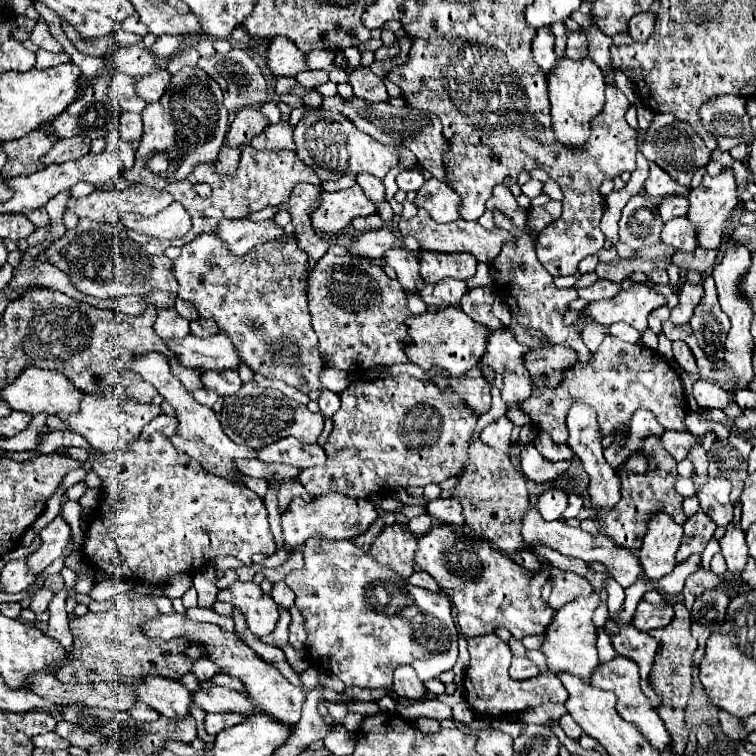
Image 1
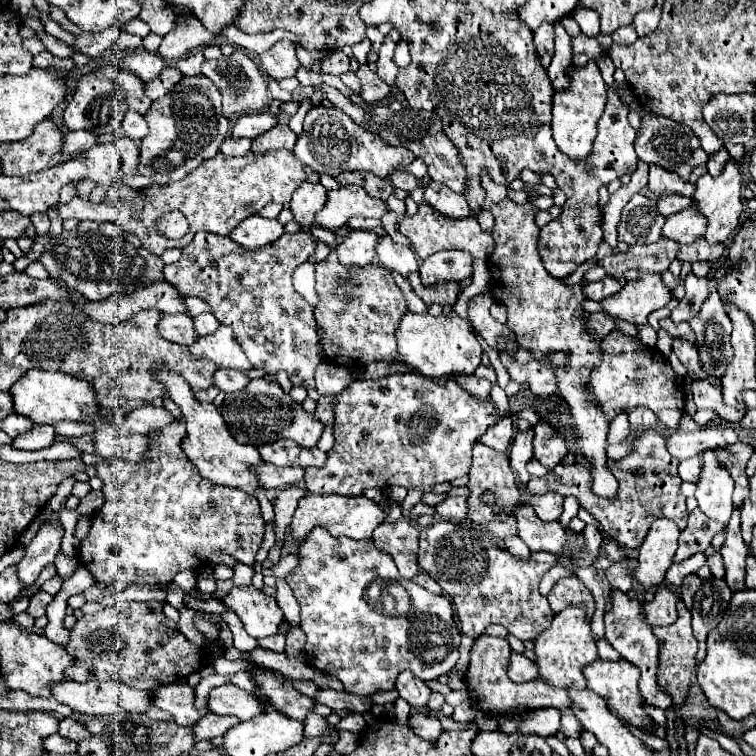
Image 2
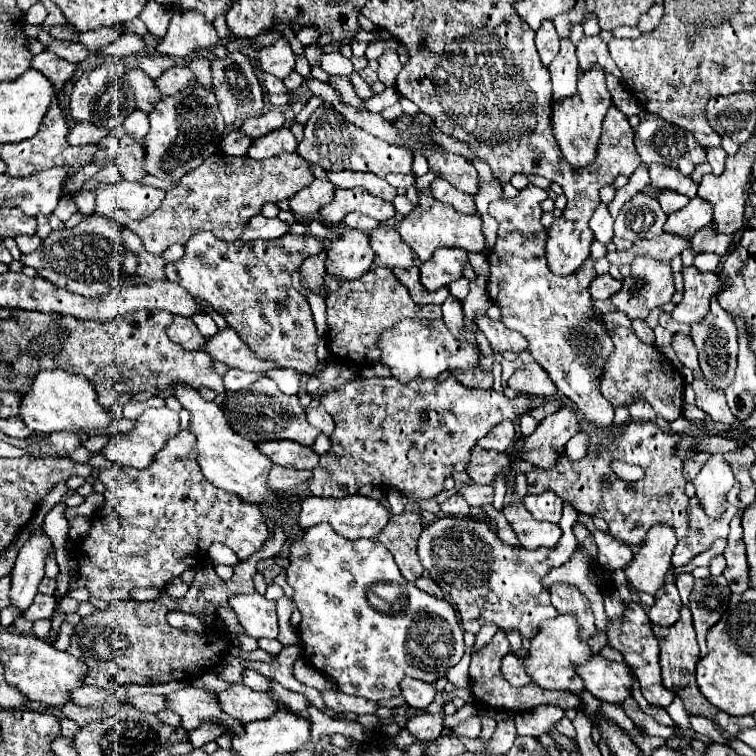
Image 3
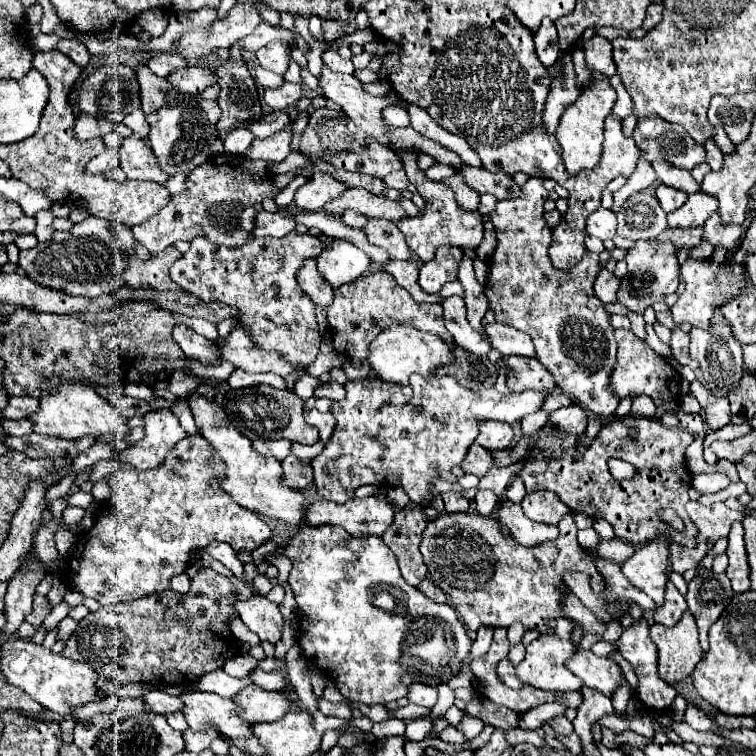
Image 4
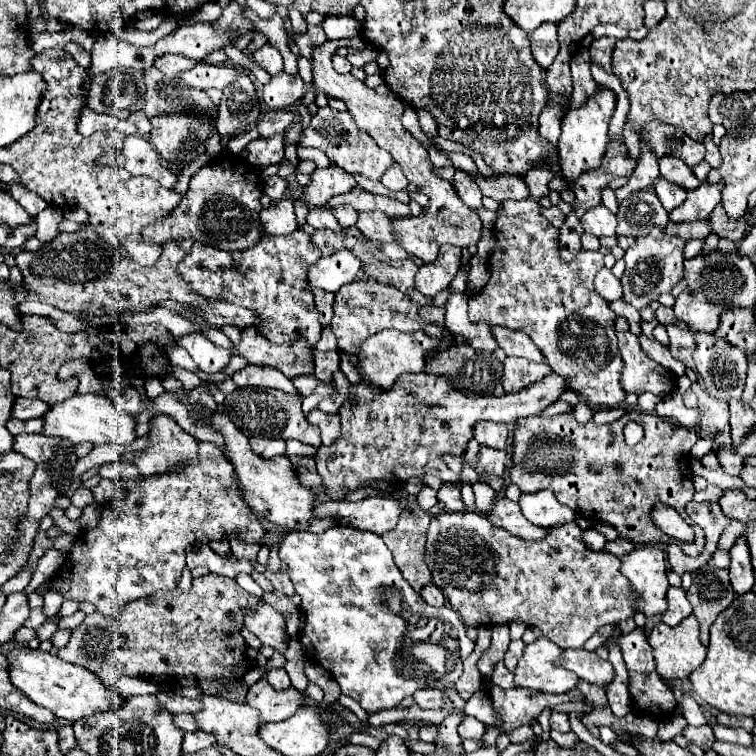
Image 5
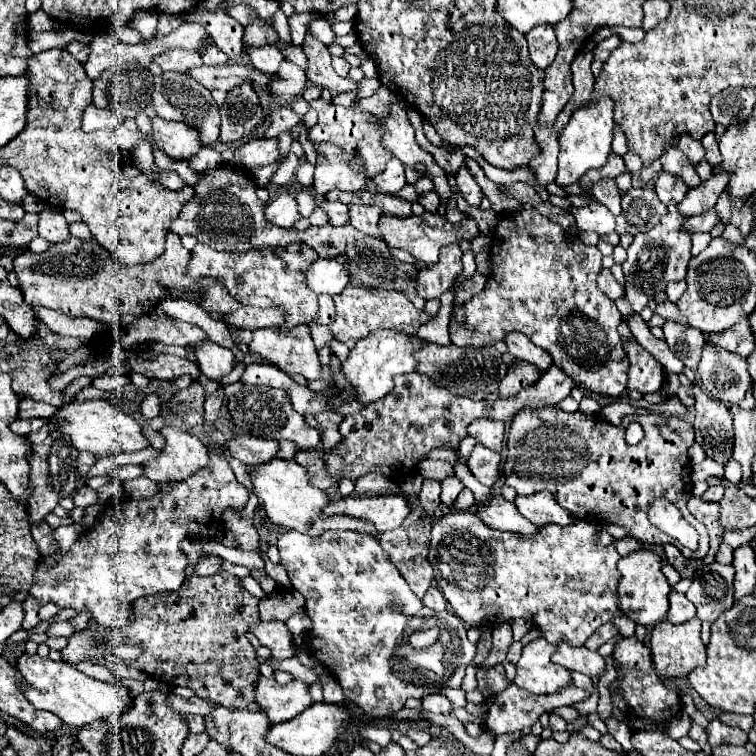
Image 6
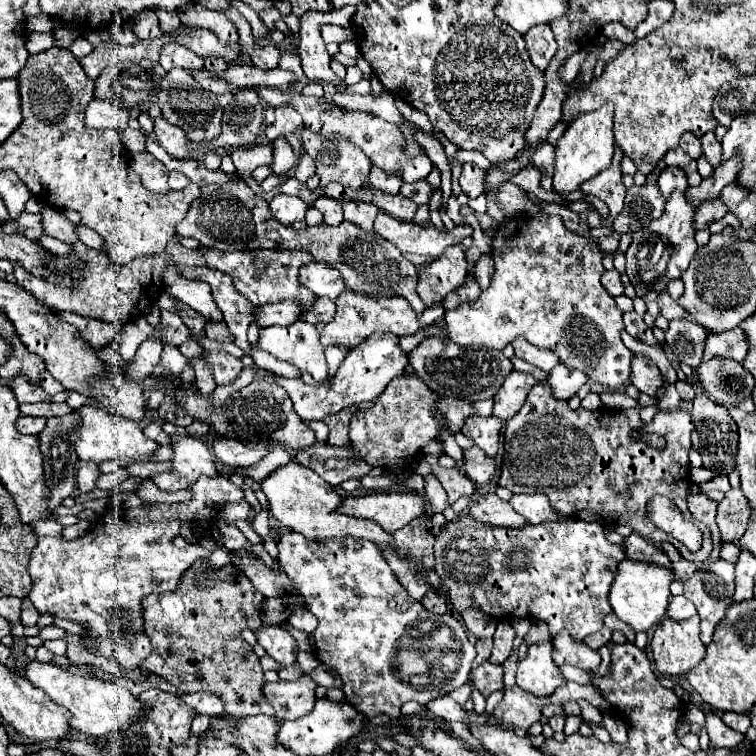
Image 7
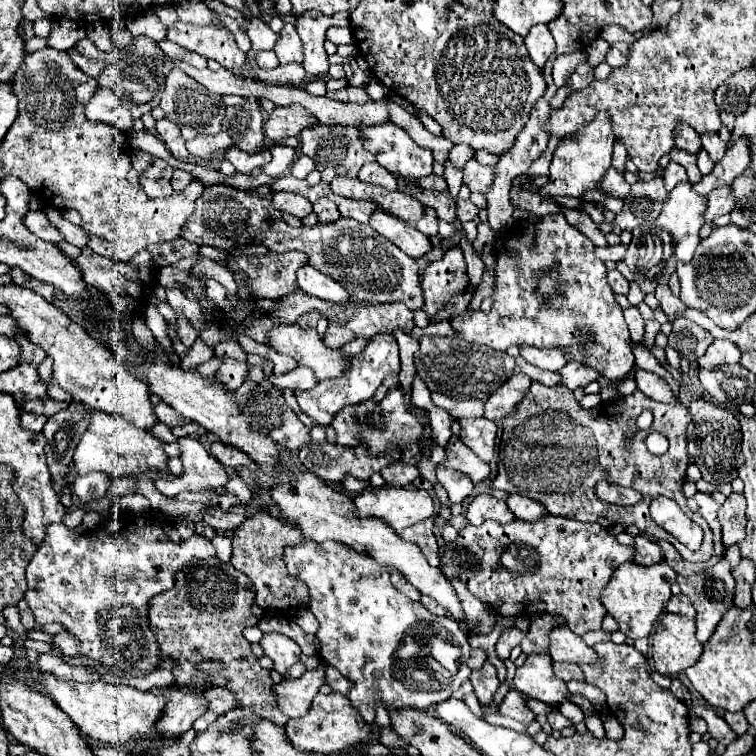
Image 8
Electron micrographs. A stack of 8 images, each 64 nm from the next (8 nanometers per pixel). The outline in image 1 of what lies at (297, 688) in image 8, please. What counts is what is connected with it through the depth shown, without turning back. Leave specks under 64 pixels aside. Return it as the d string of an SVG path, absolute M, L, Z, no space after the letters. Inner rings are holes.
M220 686L198 688L192 692L192 704L200 706L204 712L240 712L250 714L252 700L246 694L226 690Z

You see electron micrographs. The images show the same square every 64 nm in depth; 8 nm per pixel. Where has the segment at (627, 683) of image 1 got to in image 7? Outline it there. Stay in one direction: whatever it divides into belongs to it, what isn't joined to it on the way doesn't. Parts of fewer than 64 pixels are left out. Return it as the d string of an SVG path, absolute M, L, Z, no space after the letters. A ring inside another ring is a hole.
M560 632L554 640L554 652L552 652L552 658L558 666L564 666L564 664L570 664L570 666L576 666L576 668L582 668L586 672L594 672L598 670L602 658L596 650L588 648L584 642L576 642L572 640L572 636L568 632Z

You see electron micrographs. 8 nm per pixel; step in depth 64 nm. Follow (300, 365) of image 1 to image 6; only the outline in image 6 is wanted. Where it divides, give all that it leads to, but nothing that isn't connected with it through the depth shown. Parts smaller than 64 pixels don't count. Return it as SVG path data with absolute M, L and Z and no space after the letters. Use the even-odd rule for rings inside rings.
M300 242L278 246L278 248L254 248L248 252L218 252L208 248L206 244L196 244L190 252L188 260L188 278L192 282L200 282L204 276L218 280L228 294L238 300L242 306L260 306L260 308L284 308L284 324L272 326L276 332L288 332L296 324L316 326L316 308L318 294L304 284L304 272L310 264L318 260L318 254Z

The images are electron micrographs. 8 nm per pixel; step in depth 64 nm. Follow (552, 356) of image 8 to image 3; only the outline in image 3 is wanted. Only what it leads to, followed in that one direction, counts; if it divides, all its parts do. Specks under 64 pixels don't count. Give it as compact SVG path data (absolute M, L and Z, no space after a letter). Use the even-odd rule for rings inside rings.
M488 314L476 316L476 326L482 330L482 334L488 338L494 352L522 352L526 350L526 338L520 332L508 330L504 324L496 324L488 318Z

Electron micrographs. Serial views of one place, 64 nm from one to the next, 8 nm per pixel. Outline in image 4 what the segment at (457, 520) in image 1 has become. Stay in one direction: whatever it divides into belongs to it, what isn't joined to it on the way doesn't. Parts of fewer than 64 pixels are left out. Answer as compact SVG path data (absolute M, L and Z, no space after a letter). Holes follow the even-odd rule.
M444 492L442 500L444 500L446 512L468 512L468 508L470 508L468 500L456 492Z

